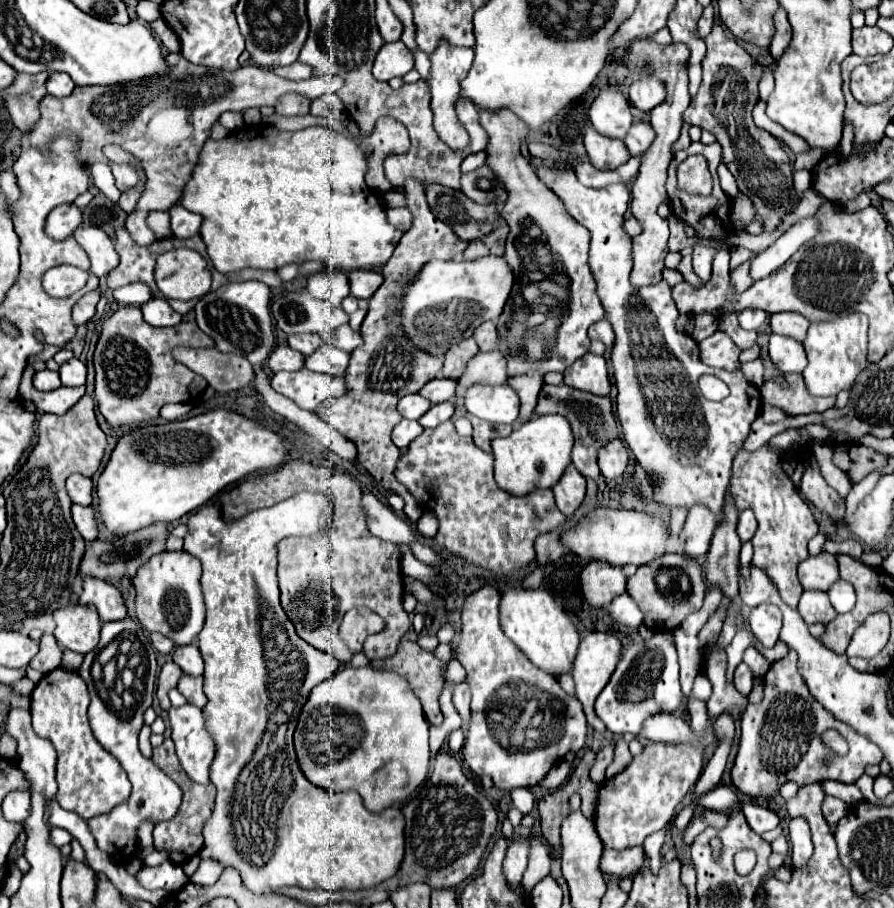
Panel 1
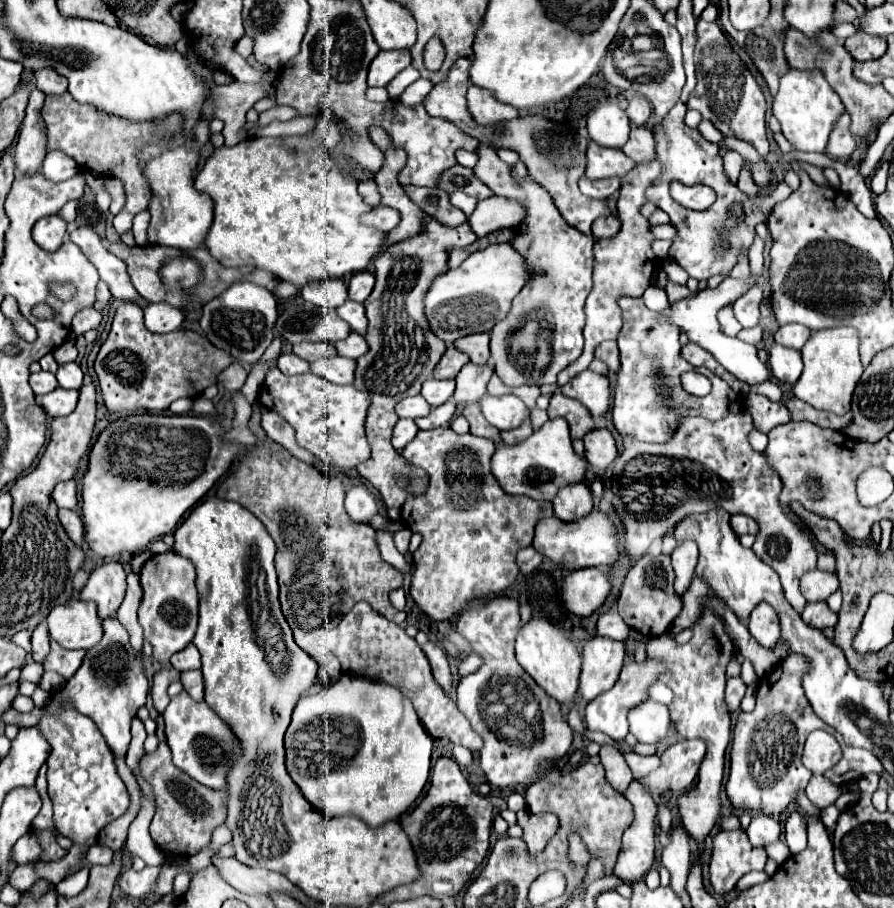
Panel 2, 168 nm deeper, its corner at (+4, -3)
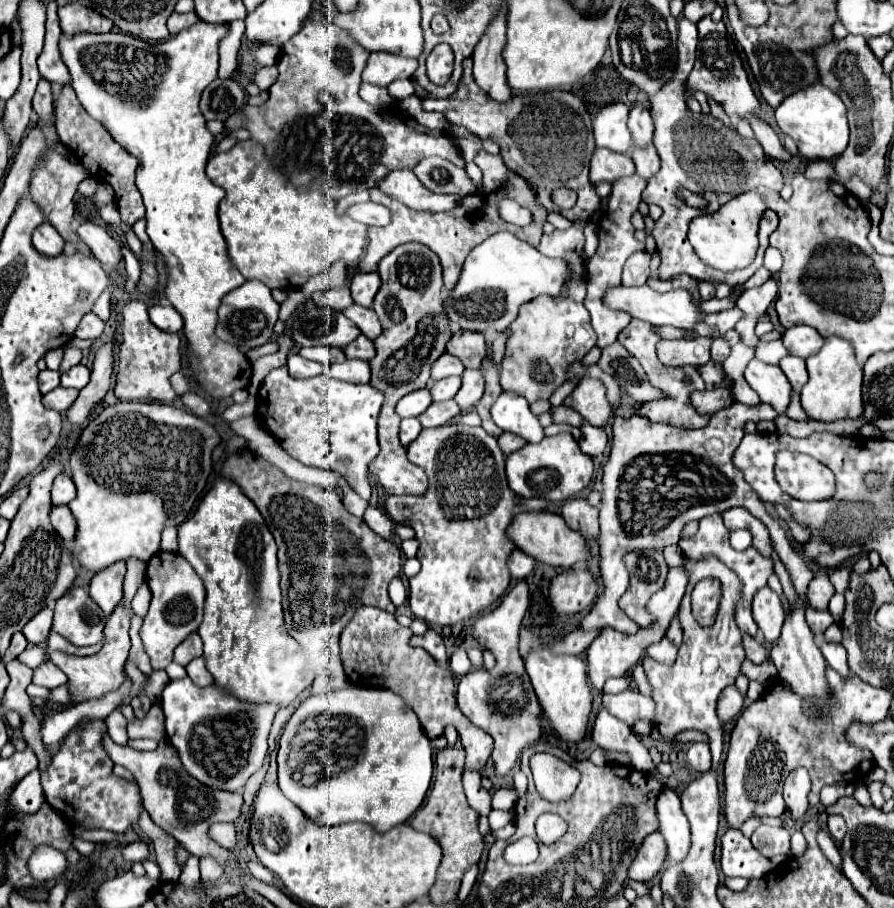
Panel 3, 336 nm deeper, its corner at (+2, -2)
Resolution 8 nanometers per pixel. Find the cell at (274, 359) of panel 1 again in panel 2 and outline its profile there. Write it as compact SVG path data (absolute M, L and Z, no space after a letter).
M283 353L283 355L279 355L277 367L285 375L299 375L299 373L307 373L309 371L309 363L303 361L301 357L297 357L295 353Z

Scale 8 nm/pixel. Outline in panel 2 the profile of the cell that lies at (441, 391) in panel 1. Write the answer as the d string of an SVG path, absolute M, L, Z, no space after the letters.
M427 379L423 383L423 391L421 395L425 397L425 401L431 405L431 407L439 407L441 403L449 401L451 395L455 391L455 381L437 381L437 379Z

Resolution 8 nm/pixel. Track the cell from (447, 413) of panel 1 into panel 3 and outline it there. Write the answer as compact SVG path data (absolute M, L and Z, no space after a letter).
M447 400L447 402L433 402L421 416L419 422L423 424L423 428L431 428L431 426L443 426L447 422L451 422L453 418L457 418L461 414L459 406L455 400Z

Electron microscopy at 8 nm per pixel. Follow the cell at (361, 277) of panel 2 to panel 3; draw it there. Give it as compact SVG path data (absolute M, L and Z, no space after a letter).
M357 272L351 280L351 296L355 304L361 304L365 308L371 308L373 296L377 294L381 286L381 278L377 272L365 274L365 272Z

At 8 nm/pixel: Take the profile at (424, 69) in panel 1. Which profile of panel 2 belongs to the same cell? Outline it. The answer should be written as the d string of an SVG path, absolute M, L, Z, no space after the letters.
M419 79L415 81L413 85L409 85L403 95L399 97L407 107L415 107L415 105L421 105L423 99L427 97L427 93L433 89L433 85L427 81L427 79Z

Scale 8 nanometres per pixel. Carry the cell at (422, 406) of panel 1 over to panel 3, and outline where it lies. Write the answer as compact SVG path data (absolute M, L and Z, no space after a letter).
M421 388L421 390L415 390L407 396L403 396L399 402L397 402L397 414L401 418L409 418L409 416L419 416L423 414L429 404L431 404L431 394L427 388Z

